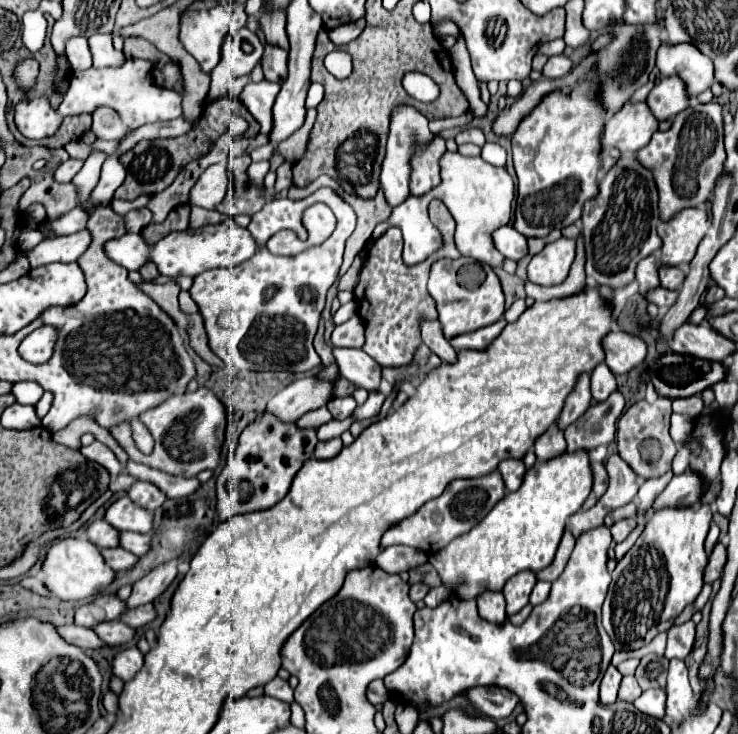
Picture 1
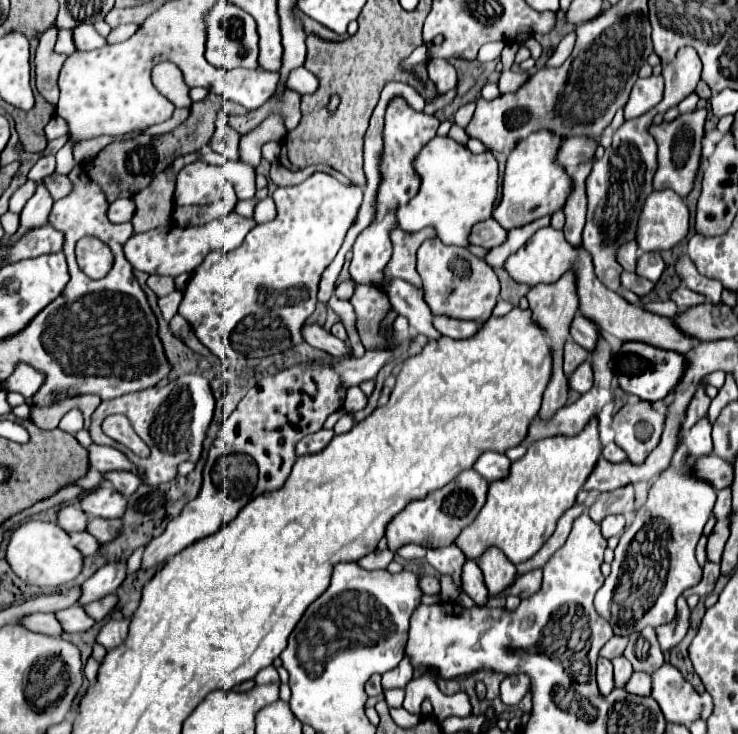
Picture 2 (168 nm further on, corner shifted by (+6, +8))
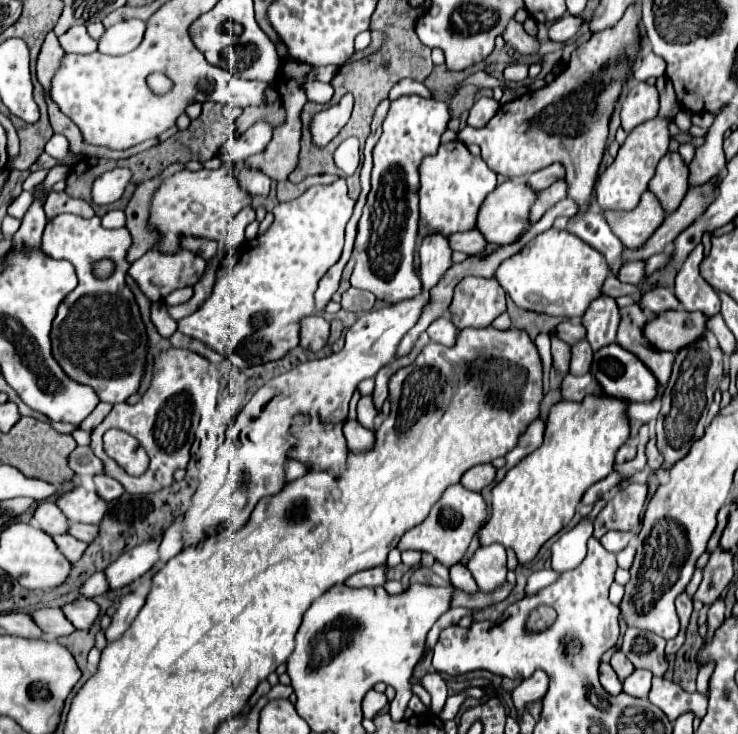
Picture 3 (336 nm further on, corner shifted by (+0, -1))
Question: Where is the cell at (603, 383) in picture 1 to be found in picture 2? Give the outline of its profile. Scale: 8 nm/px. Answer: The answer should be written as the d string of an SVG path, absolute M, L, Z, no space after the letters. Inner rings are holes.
M590 360L582 362L570 376L570 388L584 394L592 388L592 382L594 382L594 376L592 376L592 368L590 368Z

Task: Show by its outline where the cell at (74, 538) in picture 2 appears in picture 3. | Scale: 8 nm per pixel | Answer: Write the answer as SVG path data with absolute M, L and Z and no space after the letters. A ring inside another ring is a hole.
M56 535L54 541L56 541L56 545L60 547L60 551L62 551L72 563L76 563L76 561L82 557L82 553L88 549L86 543L74 539L72 535Z

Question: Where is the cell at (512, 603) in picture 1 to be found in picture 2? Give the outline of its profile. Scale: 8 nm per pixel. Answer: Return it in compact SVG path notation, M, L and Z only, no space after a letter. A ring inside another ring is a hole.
M490 546L480 558L476 558L476 564L484 574L484 584L490 594L498 594L514 582L516 568L496 546Z

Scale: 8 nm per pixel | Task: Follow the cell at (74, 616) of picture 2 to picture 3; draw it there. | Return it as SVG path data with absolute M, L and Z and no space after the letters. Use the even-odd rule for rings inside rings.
M38 609L32 615L34 615L34 619L38 619L38 623L42 623L42 629L46 631L48 639L64 637L64 635L70 635L76 631L76 627L68 621L64 611L60 611L60 609Z

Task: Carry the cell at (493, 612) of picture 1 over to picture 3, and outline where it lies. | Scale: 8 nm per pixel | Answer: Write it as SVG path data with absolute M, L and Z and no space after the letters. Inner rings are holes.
M452 565L450 567L450 579L452 579L452 585L466 591L466 593L476 593L480 587L478 583L472 579L470 571L462 565Z

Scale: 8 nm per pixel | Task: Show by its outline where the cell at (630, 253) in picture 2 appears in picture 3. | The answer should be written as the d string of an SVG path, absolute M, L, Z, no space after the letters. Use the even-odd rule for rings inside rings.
M592 207L592 211L588 211L586 215L570 219L568 229L570 229L570 233L574 233L582 241L586 241L590 247L600 251L608 261L610 273L618 275L620 267L626 263L626 259L624 259L626 247L612 233L612 229L608 227L608 223L606 223L604 215L598 211L598 207Z

